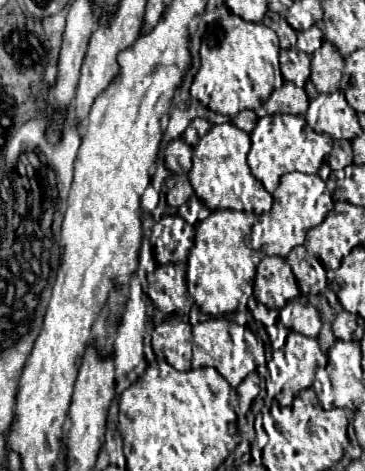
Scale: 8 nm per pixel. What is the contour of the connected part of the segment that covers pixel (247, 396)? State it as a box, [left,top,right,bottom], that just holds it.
[237,372,259,414]

